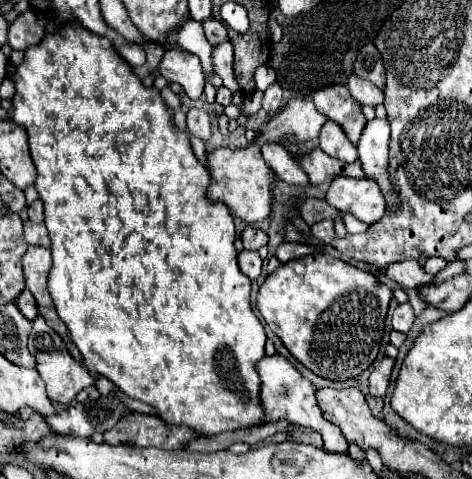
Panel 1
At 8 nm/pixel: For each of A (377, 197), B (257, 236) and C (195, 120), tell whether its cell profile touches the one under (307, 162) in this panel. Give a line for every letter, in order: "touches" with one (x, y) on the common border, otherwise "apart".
A: touches (348, 175)
B: apart
C: apart

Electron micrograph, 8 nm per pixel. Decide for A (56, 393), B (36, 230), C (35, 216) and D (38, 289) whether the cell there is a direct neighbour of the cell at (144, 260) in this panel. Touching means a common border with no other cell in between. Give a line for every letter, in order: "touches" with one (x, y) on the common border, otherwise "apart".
A: touches (88, 370)
B: touches (48, 234)
C: touches (42, 209)
D: touches (57, 310)

